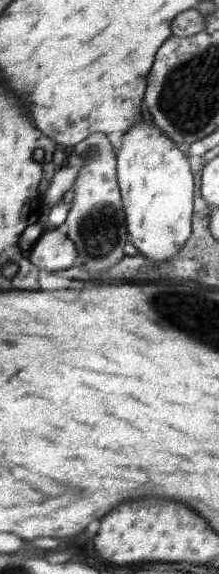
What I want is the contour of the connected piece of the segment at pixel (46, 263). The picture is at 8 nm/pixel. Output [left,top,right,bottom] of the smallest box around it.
[30,228,77,270]

